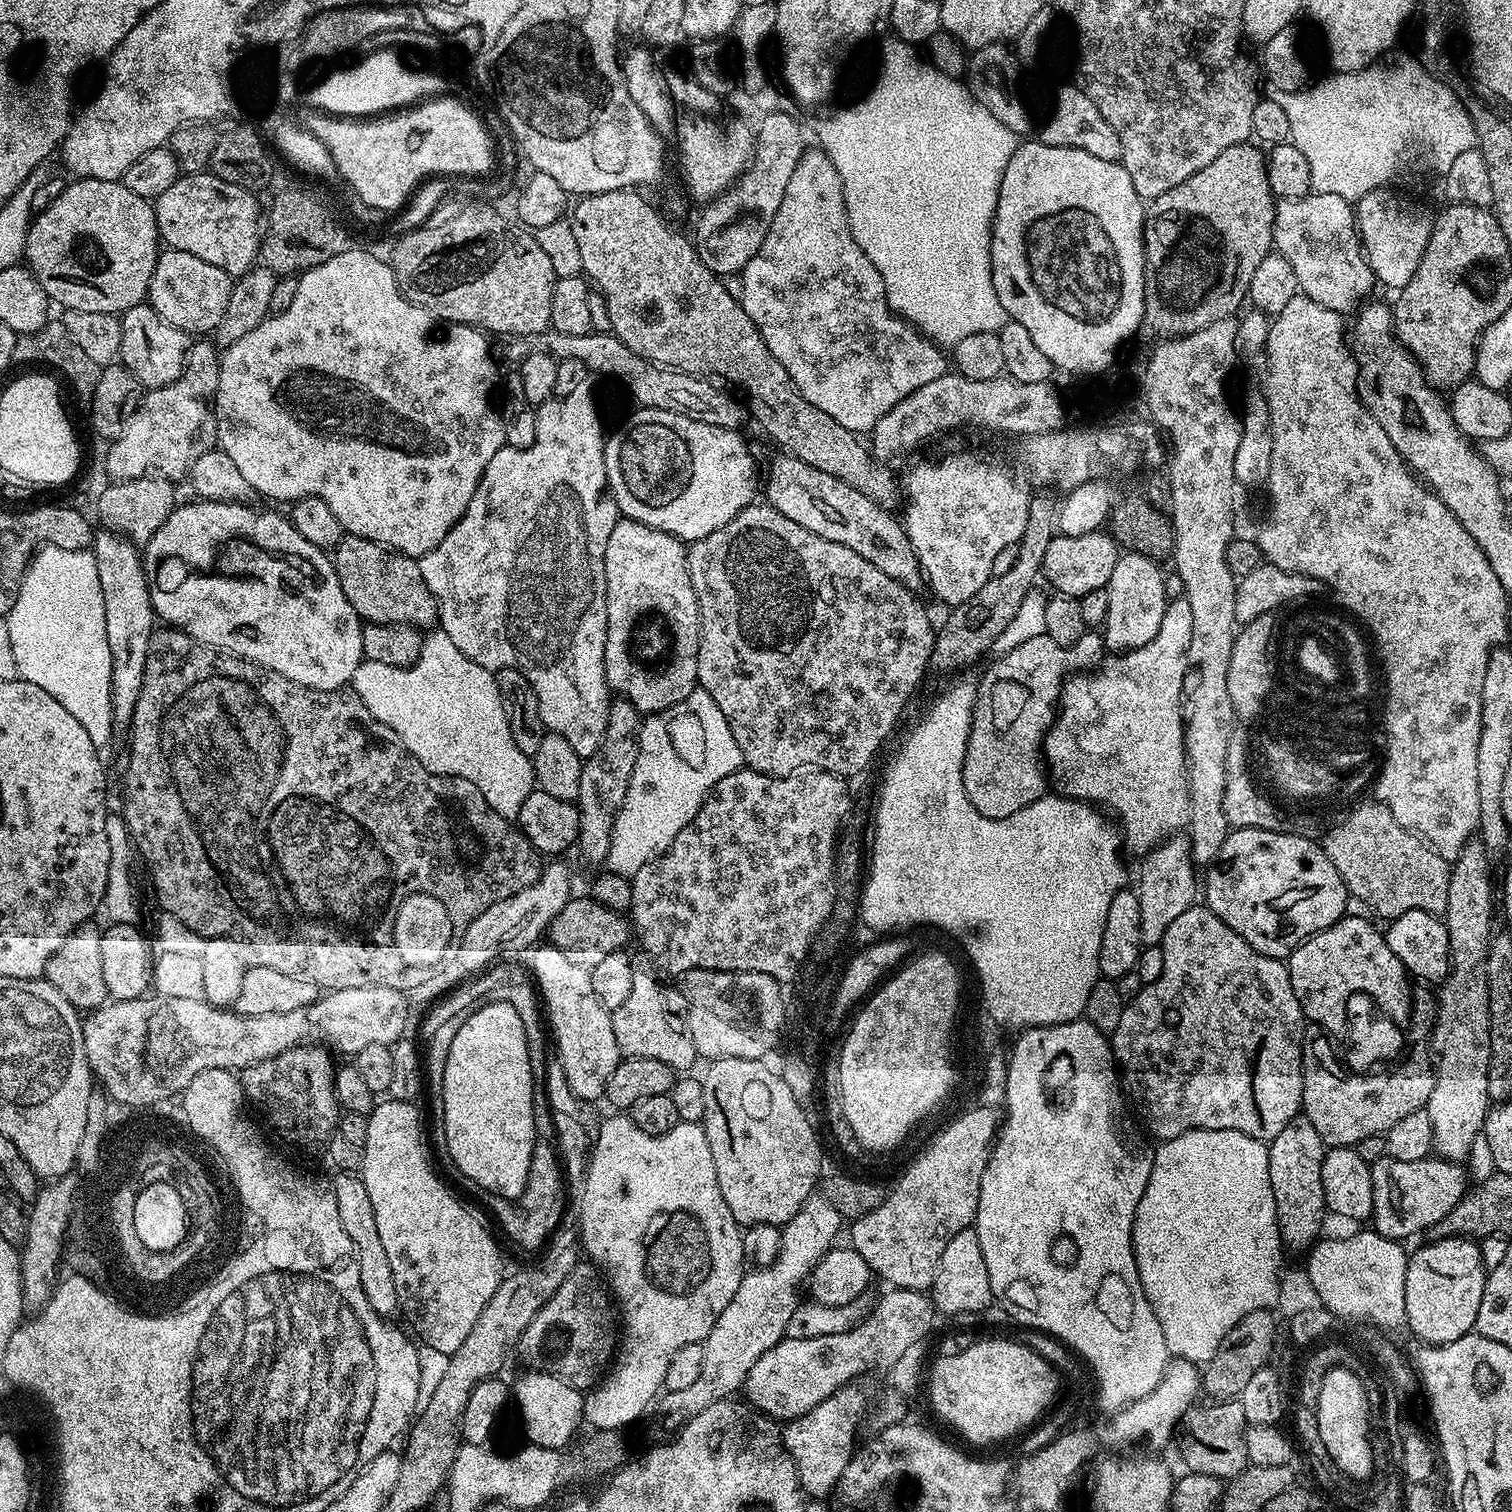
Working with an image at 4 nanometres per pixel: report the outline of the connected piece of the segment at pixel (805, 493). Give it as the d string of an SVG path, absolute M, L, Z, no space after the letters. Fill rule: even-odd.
M780 454L780 457L768 468L768 485L765 488L763 485L762 492L763 495L764 492L768 495L765 496L767 503L777 508L782 514L786 514L786 518L790 518L790 522L798 522L798 526L806 526L806 530L810 530L830 542L850 546L850 550L854 550L854 554L862 554L862 558L866 558L866 562L878 566L878 570L882 570L882 574L890 574L890 578L894 578L905 588L916 590L919 589L918 586L921 587L920 563L910 546L908 536L904 533L901 521L897 517L895 520L892 517L893 513L883 504L876 504L866 494L854 490L854 486L846 486L846 482L834 478L834 474L822 474L822 470L814 470L814 466L802 462L796 456Z

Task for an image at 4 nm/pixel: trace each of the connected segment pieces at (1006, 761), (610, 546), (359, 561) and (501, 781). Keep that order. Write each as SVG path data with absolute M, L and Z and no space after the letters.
M1086 630L1068 648L1047 634L1030 638L1009 652L1001 652L996 661L980 676L975 685L976 699L973 706L972 725L969 728L969 740L962 765L962 786L965 796L970 800L979 814L990 819L1006 819L1012 814L1030 806L1046 792L1046 765L1042 759L1044 735L1052 727L1058 715L1060 689L1064 681L1073 674L1092 670L1105 659L1104 637L1099 631Z
M617 519L614 530L610 530L610 542L606 542L604 555L604 569L606 570L606 642L604 643L604 673L608 679L609 689L617 697L629 700L642 714L661 712L686 698L698 686L698 642L700 641L700 615L698 602L690 582L688 573L688 554L685 541L676 536L666 534L662 530L654 530L642 522Z
M346 534L334 550L332 565L336 567L338 582L342 582L346 602L354 606L361 621L370 624L408 624L421 630L431 629L437 623L440 611L434 594L430 594L430 586L426 586L426 578L422 578L417 557Z
M443 630L424 636L420 657L408 668L361 660L350 688L366 702L372 717L390 726L409 754L428 771L474 782L482 790L482 798L502 818L512 822L519 817L522 802L534 791L531 759L518 750L510 735L495 671L466 658Z

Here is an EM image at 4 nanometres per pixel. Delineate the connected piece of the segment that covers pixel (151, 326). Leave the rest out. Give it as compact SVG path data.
M145 302L127 308L120 316L122 326L122 346L119 363L131 370L134 378L138 378L141 389L161 388L174 382L184 373L184 359L190 343L189 333L170 326Z

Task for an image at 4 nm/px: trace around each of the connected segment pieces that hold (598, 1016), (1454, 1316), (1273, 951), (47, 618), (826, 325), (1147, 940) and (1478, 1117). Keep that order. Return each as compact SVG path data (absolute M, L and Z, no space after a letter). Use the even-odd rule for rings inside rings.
M548 942L533 947L530 955L532 972L536 975L534 984L542 997L547 1023L552 1023L550 1036L553 1041L556 1039L554 1049L561 1056L570 1090L580 1102L596 1102L604 1096L610 1074L614 1074L622 1059L614 1038L612 1013L595 996L589 969L570 962L562 950Z
M1445 1236L1443 1238L1433 1239L1433 1244L1424 1244L1417 1252L1411 1253L1406 1270L1406 1282L1404 1283L1404 1318L1406 1321L1407 1331L1412 1331L1414 1335L1428 1346L1443 1346L1450 1342L1458 1342L1458 1338L1469 1335L1476 1327L1478 1318L1478 1306L1482 1306L1482 1290L1486 1279L1486 1264L1484 1268L1484 1256L1480 1253L1480 1248L1475 1239L1465 1238L1462 1236Z
M1238 828L1229 831L1222 842L1220 855L1207 865L1208 877L1202 880L1202 900L1207 908L1234 934L1238 934L1254 950L1267 956L1287 958L1293 950L1311 936L1334 926L1346 915L1350 893L1342 882L1334 862L1324 853L1315 839L1296 836L1294 833L1276 833L1265 828Z
M53 544L39 549L28 562L28 569L24 572L24 581L21 582L18 590L18 598L12 609L8 611L6 619L10 632L10 650L14 652L14 662L19 679L34 682L34 686L42 686L42 690L46 690L46 694L58 698L58 702L66 710L70 710L70 714L74 714L74 718L82 724L86 734L90 734L90 742L94 742L96 749L104 750L112 738L112 728L114 729L112 719L112 659L110 658L110 642L106 642L106 610L102 602L102 586L98 586L98 566L91 551L62 550Z
M823 150L815 151L805 151L798 162L793 177L790 178L789 186L786 187L785 197L782 198L778 212L774 214L774 220L761 248L750 258L742 271L744 285L741 286L740 292L738 291L738 296L746 314L750 314L754 326L758 326L770 354L774 354L774 358L778 358L778 362L782 362L782 366L786 366L786 374L790 374L800 396L806 398L806 402L810 402L810 406L818 406L818 410L822 410L822 414L830 414L830 418L834 418L834 422L838 422L838 426L846 426L846 430L857 434L868 434L871 433L878 420L884 414L889 414L890 410L893 410L894 406L902 402L904 398L944 374L946 356L931 340L921 336L920 331L912 327L907 320L894 315L886 298L886 286L882 274L878 274L874 262L870 262L870 258L866 258L862 246L858 246L858 242L854 242L852 237L840 172Z
M1174 834L1145 853L1140 866L1136 893L1139 898L1139 934L1143 947L1160 944L1166 930L1183 911L1195 905L1198 896L1198 876L1192 863L1191 841L1185 835Z
M1472 838L1454 863L1451 865L1450 898L1442 919L1448 928L1450 938L1450 958L1452 966L1448 976L1438 988L1436 1005L1436 1022L1430 1029L1432 1048L1436 1051L1434 1071L1436 1081L1434 1090L1430 1090L1430 1098L1426 1110L1430 1114L1430 1122L1434 1126L1434 1142L1432 1143L1437 1157L1467 1161L1468 1151L1475 1146L1481 1135L1484 1120L1488 1116L1490 1101L1488 1098L1488 1063L1490 1062L1490 1030L1488 1029L1488 983L1486 982L1486 962L1488 946L1494 935L1492 929L1492 908L1494 912L1494 890L1492 894L1492 872L1488 869L1490 853L1479 839Z

